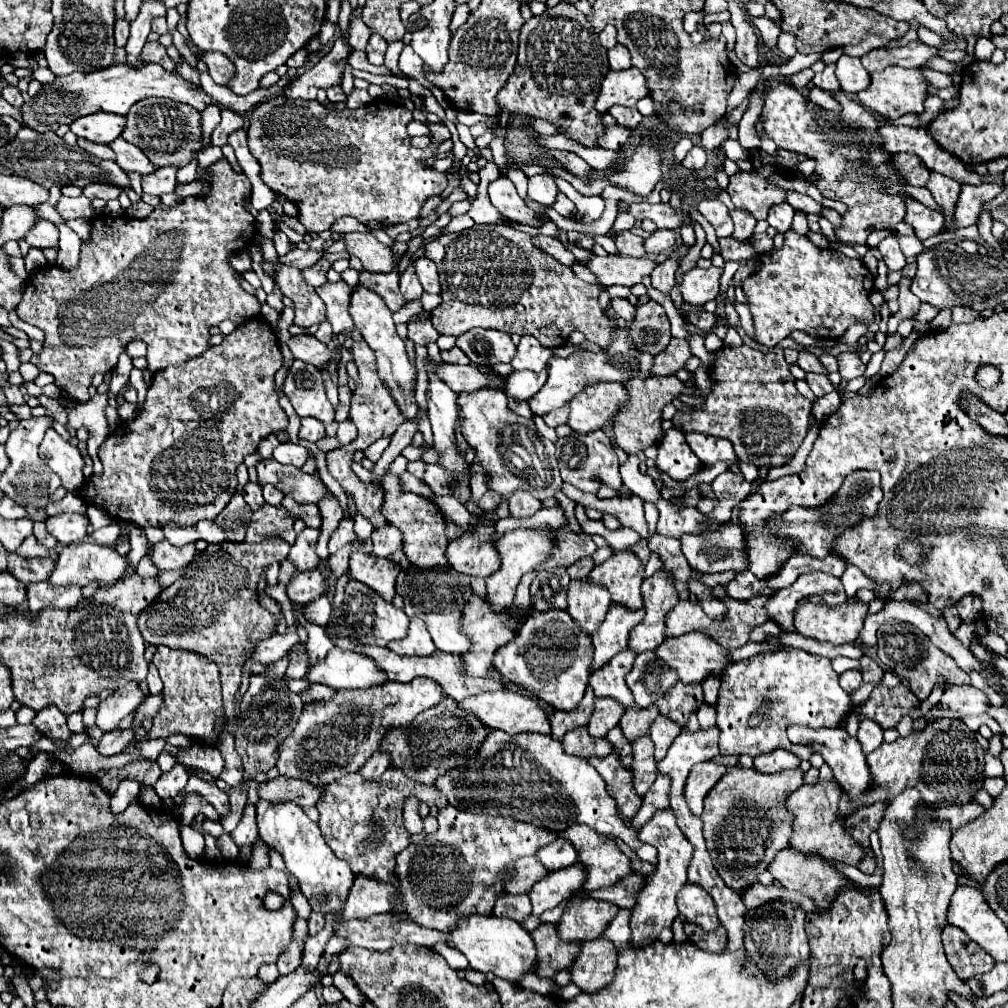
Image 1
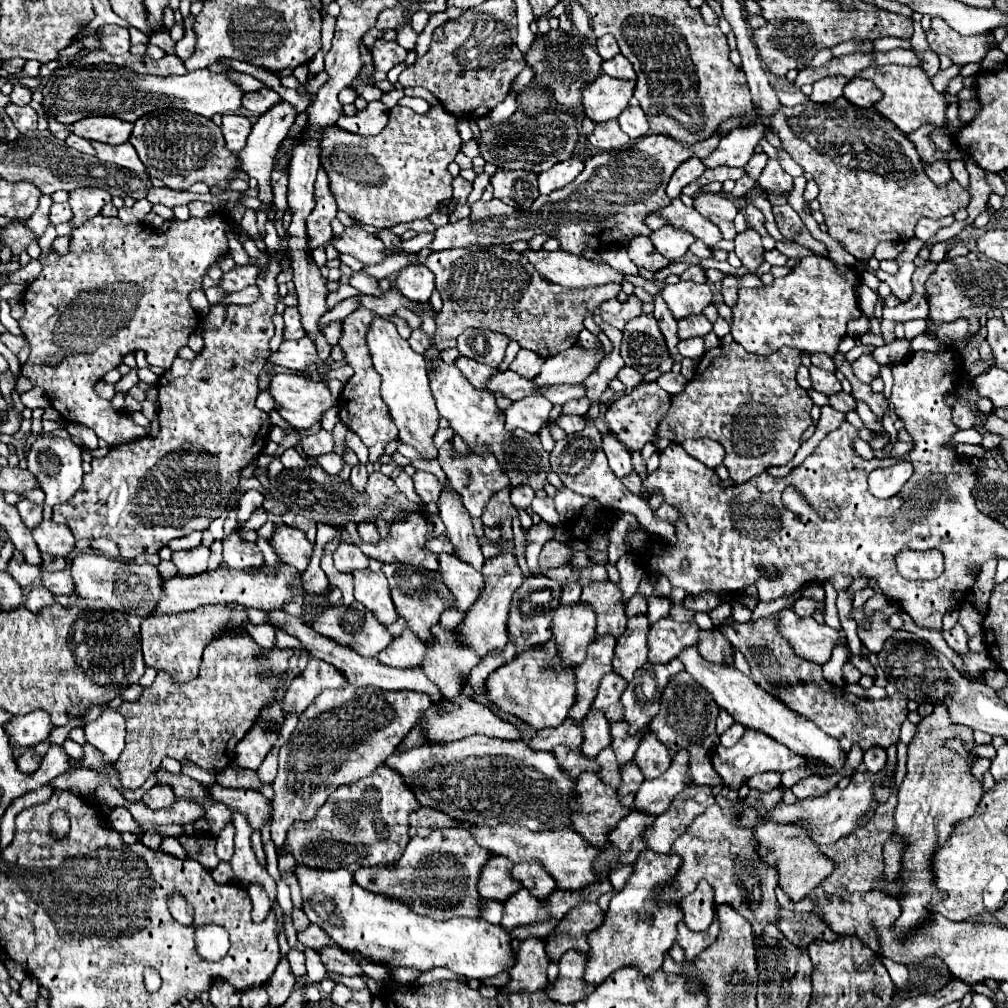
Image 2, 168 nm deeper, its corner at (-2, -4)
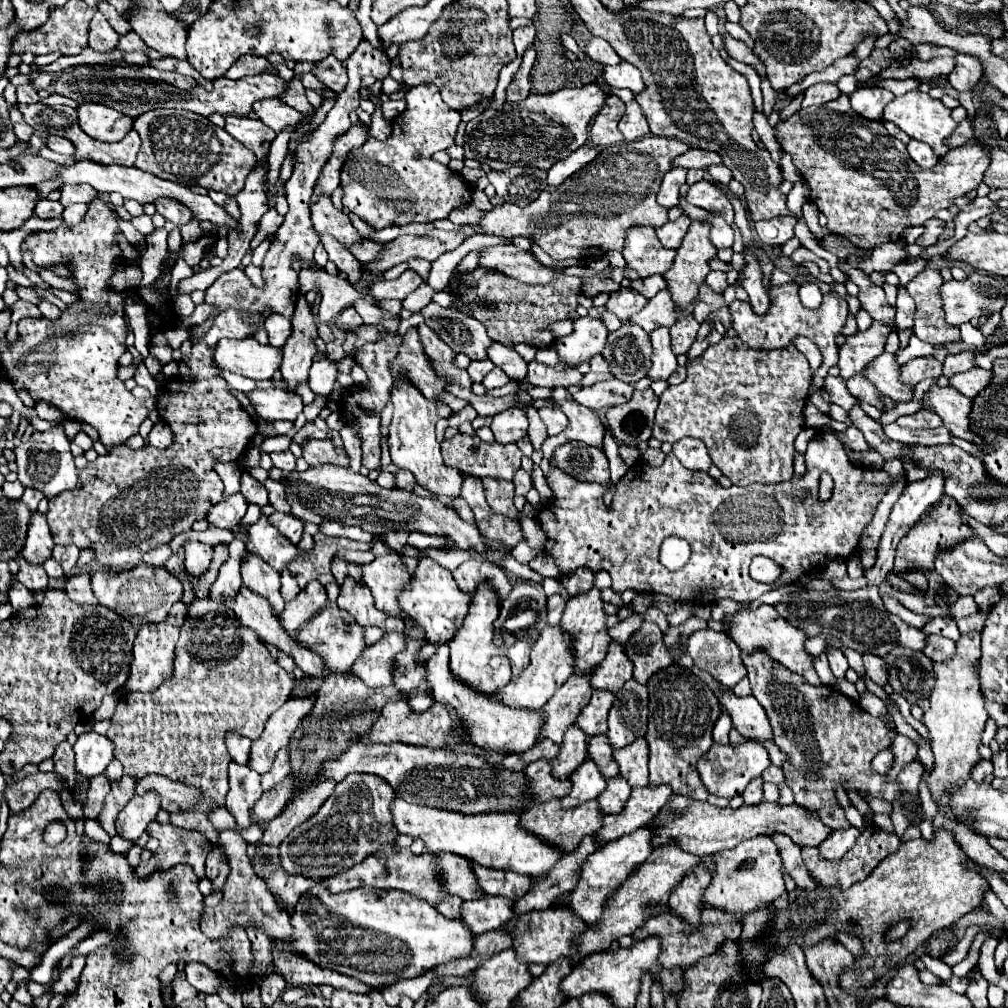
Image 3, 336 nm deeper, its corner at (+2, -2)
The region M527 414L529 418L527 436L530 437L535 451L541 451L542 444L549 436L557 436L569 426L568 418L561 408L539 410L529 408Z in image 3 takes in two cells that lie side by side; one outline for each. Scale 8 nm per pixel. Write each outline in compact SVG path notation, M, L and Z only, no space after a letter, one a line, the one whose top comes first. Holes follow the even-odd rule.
M529 408L527 414L529 418L527 436L530 437L530 441L532 446L534 446L535 451L541 451L542 444L544 444L546 439L549 439L547 429L545 429L545 423L544 421L541 421L537 409Z
M541 408L538 410L538 413L541 421L545 423L545 429L547 429L549 436L557 436L568 429L569 421L561 408Z

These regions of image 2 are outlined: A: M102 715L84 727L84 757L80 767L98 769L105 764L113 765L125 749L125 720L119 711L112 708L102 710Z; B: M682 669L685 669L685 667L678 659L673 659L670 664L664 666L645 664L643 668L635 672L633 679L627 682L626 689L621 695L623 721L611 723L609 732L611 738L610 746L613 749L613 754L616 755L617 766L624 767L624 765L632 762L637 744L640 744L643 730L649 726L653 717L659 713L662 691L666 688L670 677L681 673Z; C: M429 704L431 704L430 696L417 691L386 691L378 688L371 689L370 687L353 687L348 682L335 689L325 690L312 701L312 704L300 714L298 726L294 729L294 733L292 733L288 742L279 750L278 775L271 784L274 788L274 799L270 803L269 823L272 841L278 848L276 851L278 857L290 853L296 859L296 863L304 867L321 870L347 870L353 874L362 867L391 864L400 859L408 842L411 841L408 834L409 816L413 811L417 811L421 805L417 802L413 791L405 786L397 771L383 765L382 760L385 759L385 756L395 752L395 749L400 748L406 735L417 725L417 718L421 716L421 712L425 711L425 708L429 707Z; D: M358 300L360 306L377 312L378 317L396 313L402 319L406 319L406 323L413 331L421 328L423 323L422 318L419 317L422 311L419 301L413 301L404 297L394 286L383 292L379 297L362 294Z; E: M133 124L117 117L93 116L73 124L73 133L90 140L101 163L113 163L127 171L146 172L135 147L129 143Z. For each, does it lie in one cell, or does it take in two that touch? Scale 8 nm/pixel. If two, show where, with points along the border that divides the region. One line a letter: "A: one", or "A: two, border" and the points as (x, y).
A: two, border (86, 743), (96, 750), (104, 764)
B: two, border (623, 721), (627, 724), (627, 730), (630, 733), (642, 732)
C: two, border (382, 765), (368, 776), (341, 785), (312, 818), (296, 822), (286, 832), (279, 848)
D: two, border (395, 312), (402, 306), (418, 316)
E: two, border (90, 140), (114, 145), (128, 142)

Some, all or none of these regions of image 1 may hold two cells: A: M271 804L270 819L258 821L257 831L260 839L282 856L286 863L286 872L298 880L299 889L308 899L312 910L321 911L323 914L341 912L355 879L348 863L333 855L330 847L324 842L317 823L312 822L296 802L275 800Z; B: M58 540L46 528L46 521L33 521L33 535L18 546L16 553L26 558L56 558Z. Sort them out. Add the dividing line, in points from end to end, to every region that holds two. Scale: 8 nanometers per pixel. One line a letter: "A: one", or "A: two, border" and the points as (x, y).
A: one
B: two, border (33, 536), (48, 548), (57, 550)

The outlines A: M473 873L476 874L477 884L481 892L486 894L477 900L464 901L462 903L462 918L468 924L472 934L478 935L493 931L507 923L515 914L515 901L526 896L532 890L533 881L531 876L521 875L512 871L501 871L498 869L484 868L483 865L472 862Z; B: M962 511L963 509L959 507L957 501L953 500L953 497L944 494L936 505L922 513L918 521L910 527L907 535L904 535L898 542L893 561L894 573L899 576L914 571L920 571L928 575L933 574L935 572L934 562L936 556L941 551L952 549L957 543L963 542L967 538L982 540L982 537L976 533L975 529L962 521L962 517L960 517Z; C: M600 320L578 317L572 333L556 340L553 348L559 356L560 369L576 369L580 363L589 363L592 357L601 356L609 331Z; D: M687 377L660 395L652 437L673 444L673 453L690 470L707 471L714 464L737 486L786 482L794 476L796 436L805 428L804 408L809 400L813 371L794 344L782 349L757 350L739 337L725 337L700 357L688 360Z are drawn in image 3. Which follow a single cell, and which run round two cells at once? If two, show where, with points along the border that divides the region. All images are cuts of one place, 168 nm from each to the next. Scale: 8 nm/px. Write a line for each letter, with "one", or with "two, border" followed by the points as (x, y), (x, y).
A: two, border (486, 895), (502, 895), (514, 901)
B: one
C: one
D: two, border (673, 444), (686, 436), (699, 438), (705, 445), (712, 463)

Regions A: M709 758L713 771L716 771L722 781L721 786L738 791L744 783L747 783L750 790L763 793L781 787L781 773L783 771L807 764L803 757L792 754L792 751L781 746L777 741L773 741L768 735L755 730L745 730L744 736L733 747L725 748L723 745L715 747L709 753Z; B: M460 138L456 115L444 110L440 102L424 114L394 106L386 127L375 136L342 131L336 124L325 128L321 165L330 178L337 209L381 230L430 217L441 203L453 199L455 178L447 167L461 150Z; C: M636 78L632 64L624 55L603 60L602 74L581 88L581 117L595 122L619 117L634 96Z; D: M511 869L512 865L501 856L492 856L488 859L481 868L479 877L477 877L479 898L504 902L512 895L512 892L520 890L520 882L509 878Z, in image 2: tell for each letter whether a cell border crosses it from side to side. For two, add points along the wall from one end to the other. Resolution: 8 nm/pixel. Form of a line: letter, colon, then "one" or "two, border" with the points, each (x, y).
A: two, border (780, 774), (776, 771), (757, 773), (747, 782)
B: one
C: two, border (602, 73), (614, 78), (634, 81)
D: one

